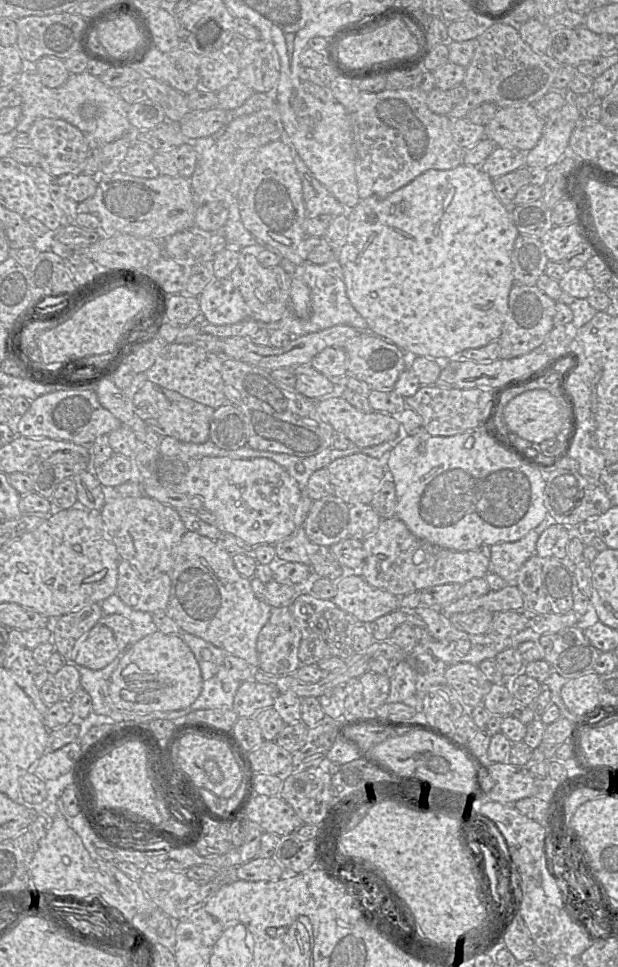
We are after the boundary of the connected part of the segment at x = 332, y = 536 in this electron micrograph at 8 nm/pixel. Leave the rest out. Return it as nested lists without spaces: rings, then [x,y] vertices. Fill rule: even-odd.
[[[335,495],[313,501],[303,528],[308,539],[331,547],[348,536],[350,506]]]

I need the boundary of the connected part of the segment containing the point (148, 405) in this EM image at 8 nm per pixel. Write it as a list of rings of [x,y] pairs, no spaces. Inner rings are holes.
[[[148,379],[133,396],[133,410],[149,427],[149,431],[174,437],[181,443],[197,444],[208,441],[210,421],[215,411],[214,408],[186,398],[175,391],[162,388]]]

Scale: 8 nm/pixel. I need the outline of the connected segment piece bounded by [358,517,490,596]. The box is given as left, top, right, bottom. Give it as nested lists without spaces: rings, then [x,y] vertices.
[[[398,518],[382,519],[377,530],[363,541],[365,559],[358,574],[372,587],[403,596],[444,584],[465,584],[490,572],[489,547],[452,551],[415,537]]]

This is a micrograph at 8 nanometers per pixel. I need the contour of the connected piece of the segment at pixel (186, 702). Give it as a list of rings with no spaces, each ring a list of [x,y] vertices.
[[[156,631],[138,640],[124,654],[110,677],[109,694],[122,710],[176,711],[190,707],[199,697],[202,685],[199,664],[182,637]]]

